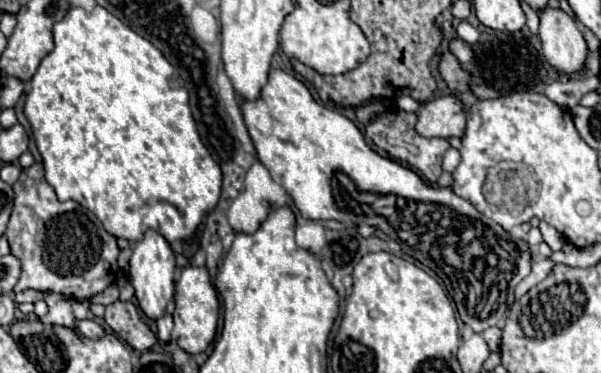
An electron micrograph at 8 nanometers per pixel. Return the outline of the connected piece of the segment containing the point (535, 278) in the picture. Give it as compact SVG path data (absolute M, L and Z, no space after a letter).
M533 260L529 276L525 280L521 280L521 284L517 284L517 288L515 288L515 300L519 300L531 286L539 284L551 272L551 268L553 268L551 260Z

